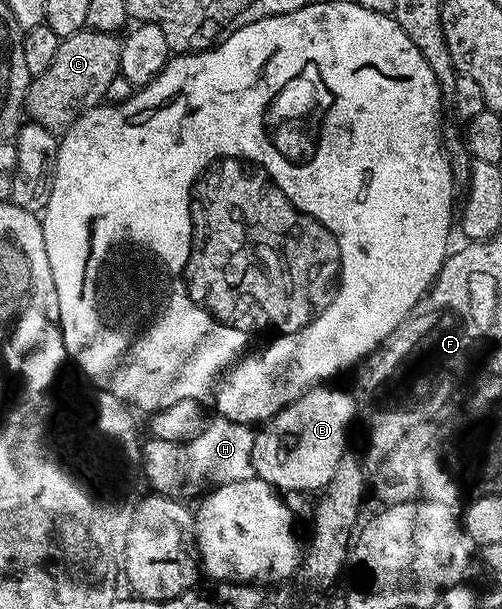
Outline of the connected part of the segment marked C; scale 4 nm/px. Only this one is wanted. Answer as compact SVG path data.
M82 29L76 31L75 33L71 33L70 35L64 36L62 38L61 44L59 45L59 49L55 52L55 61L51 61L51 66L47 69L43 69L43 73L39 73L38 75L32 76L29 81L29 88L27 89L27 97L25 98L25 109L28 115L28 118L32 120L32 122L38 123L39 125L43 125L47 129L51 129L52 131L61 133L68 129L71 124L73 124L84 111L89 111L92 107L98 106L104 100L105 94L107 93L107 87L111 83L112 79L119 74L121 70L121 39L118 38L116 34L112 31L91 31L88 29Z

